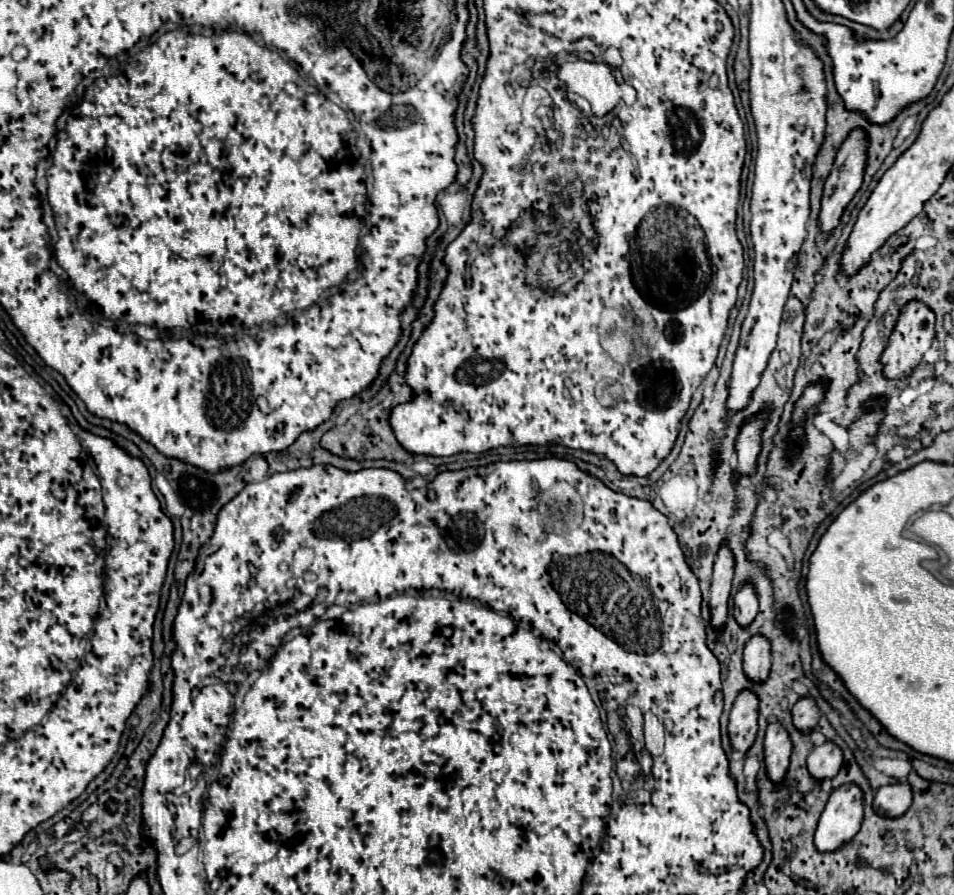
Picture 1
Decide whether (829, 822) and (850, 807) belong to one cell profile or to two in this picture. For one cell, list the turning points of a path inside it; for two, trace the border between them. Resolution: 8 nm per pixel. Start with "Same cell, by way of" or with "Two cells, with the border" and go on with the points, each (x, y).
Same cell, by way of (841, 819)

